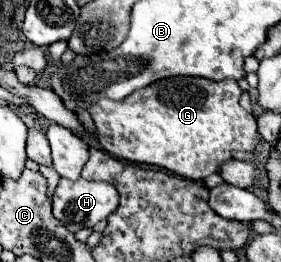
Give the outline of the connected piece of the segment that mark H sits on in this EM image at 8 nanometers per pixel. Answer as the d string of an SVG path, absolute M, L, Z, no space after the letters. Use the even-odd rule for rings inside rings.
M61 178L53 196L53 216L69 230L69 232L77 232L81 228L91 228L97 222L105 220L109 214L115 212L115 208L119 206L119 194L117 190L107 184L107 182L91 182L85 178L79 180L65 180Z

